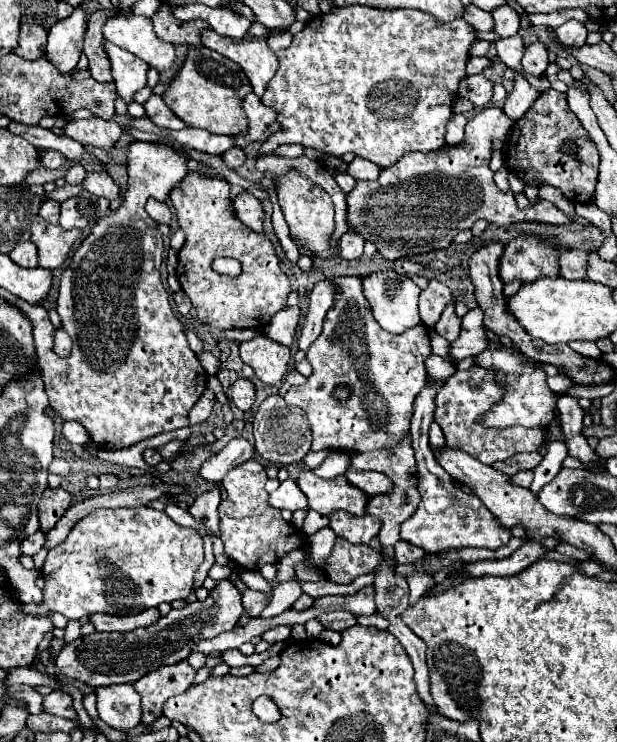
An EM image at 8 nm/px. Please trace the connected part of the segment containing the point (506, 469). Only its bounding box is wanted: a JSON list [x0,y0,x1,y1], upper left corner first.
[492,453,542,477]

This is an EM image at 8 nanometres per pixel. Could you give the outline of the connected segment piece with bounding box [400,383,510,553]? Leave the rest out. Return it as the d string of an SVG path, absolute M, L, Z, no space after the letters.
M426 383L426 387L420 391L420 395L414 401L414 415L412 415L412 447L416 451L416 463L418 463L418 475L420 475L420 495L422 501L416 509L416 513L406 519L400 525L400 537L402 541L410 541L412 545L436 553L436 551L446 551L446 549L462 549L462 547L486 547L486 549L498 549L510 541L510 529L504 529L480 505L480 499L476 495L468 495L462 489L458 489L448 477L440 465L436 465L436 459L432 457L432 449L428 445L428 427L432 423L432 411L434 411L434 395L442 387L442 383Z

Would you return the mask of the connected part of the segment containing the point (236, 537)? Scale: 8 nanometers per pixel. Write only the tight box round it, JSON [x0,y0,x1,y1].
[218,459,308,569]

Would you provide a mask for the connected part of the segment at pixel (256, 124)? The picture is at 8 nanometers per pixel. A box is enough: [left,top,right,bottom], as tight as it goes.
[232,93,276,147]

